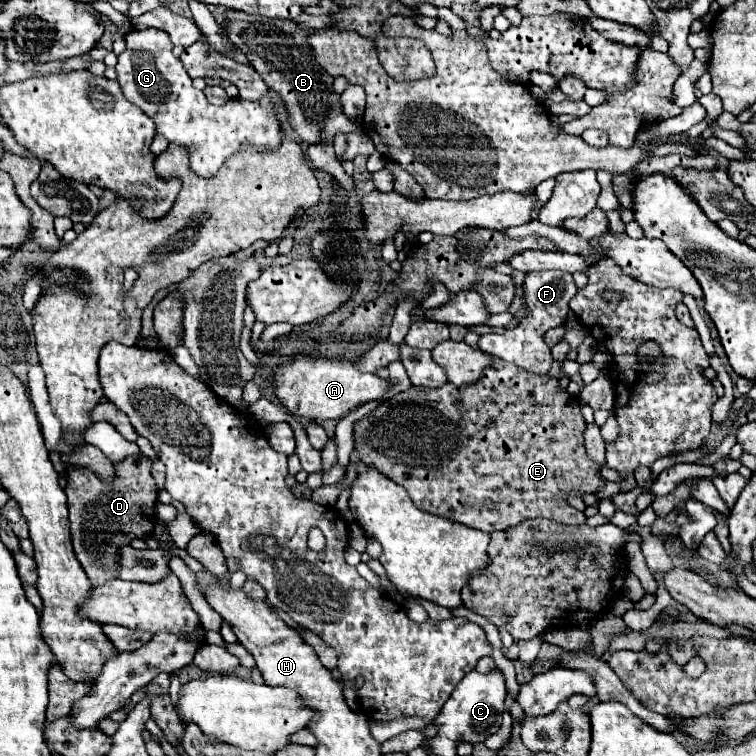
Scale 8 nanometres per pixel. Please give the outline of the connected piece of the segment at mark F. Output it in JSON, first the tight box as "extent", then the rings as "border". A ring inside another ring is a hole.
{"extent":[480,271,578,375],"border":[[[540,271],[540,273],[528,273],[524,279],[524,295],[526,295],[526,307],[530,309],[530,315],[520,321],[518,327],[512,331],[506,331],[502,335],[488,333],[480,337],[480,349],[486,353],[492,353],[494,357],[500,357],[508,363],[514,363],[530,373],[544,375],[548,373],[552,365],[552,353],[550,347],[544,343],[544,333],[552,327],[566,323],[568,313],[568,301],[578,293],[572,275],[564,271]]]}

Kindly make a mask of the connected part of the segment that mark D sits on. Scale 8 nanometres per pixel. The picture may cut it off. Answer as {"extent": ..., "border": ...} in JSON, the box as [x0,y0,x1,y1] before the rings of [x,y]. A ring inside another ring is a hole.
{"extent":[66,457,156,585],"border":[[[126,457],[120,465],[116,465],[114,483],[102,483],[92,471],[76,467],[66,473],[68,485],[68,509],[70,509],[70,533],[74,553],[84,567],[92,585],[106,583],[114,579],[112,571],[116,571],[116,547],[130,543],[130,539],[146,539],[152,535],[156,513],[156,483],[150,475],[152,461],[146,457]],[[114,533],[122,533],[124,537],[112,537]]]}

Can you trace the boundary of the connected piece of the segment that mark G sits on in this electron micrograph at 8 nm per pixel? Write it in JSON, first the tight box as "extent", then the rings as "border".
{"extent":[116,29,282,177],"border":[[[132,29],[126,35],[126,51],[118,55],[116,73],[126,99],[156,123],[156,135],[188,149],[190,169],[200,177],[216,175],[228,155],[238,153],[242,147],[276,151],[282,143],[282,127],[268,95],[262,95],[260,101],[236,97],[224,105],[212,105],[192,85],[180,59],[172,55],[170,37],[160,29]]]}

